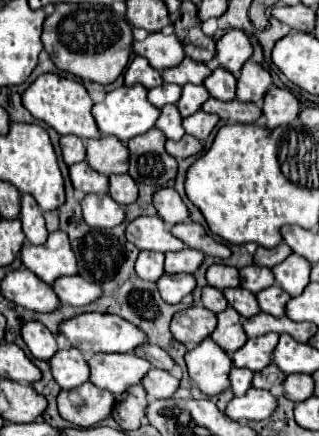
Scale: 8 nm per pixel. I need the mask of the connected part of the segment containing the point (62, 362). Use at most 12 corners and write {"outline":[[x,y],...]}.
{"outline":[[77,348],[59,350],[49,364],[63,390],[89,380]]}

